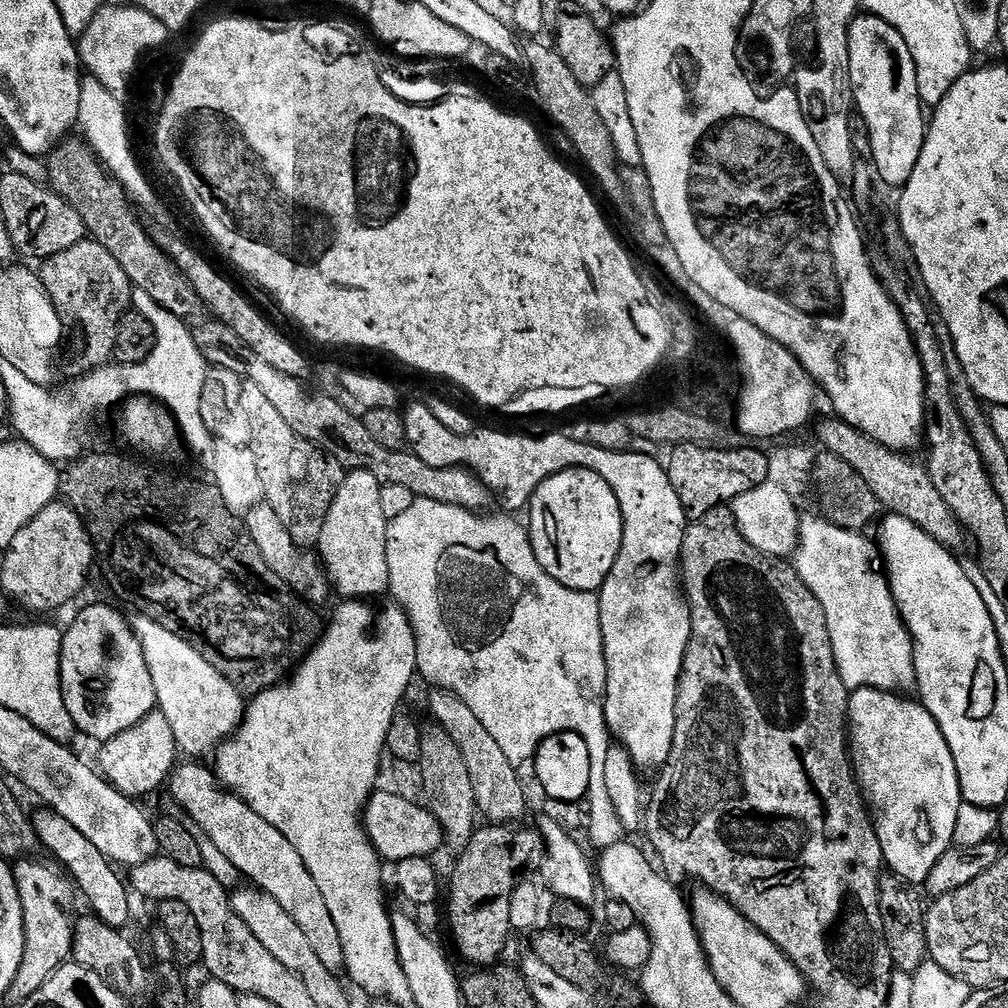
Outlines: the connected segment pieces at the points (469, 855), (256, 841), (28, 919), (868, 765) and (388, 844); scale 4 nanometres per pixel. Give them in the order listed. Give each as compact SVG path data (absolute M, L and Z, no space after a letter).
M493 824L477 827L470 842L459 853L456 869L452 872L452 885L448 888L448 924L452 927L452 940L466 963L477 969L495 965L501 959L508 935L514 929L510 922L510 898L519 884L525 883L531 872L539 873L545 859L544 836L535 827L520 829L511 824Z
M200 762L184 763L188 764L181 763L170 776L172 796L184 807L183 815L206 838L210 838L210 842L214 842L214 846L218 846L218 850L222 850L222 854L226 854L226 858L230 858L230 862L234 862L234 866L245 881L251 882L260 891L270 894L270 898L274 898L274 902L278 902L278 906L282 906L282 910L286 910L286 914L290 914L290 918L294 918L294 922L298 922L302 934L309 940L310 947L314 949L314 954L318 954L318 958L321 960L322 966L326 966L326 970L337 974L343 973L344 951L342 950L342 938L338 935L338 926L334 926L330 906L326 906L326 898L322 898L322 890L318 890L318 882L314 882L314 874L310 874L310 870L306 870L306 862L302 862L302 854L298 854L298 850L294 850L294 846L290 846L288 839L278 830L274 830L274 826L270 826L270 822L266 822L266 818L262 818L262 814L254 814L254 810L250 810L250 806L245 800L239 800L235 794L223 787L216 779L215 771L211 767L203 768L200 765L203 763Z
M20 858L11 865L12 876L16 880L18 886L18 898L22 902L22 922L24 923L24 949L22 950L22 966L18 966L18 974L14 974L14 982L10 993L13 1001L19 1002L30 998L30 994L38 994L38 990L42 990L42 986L46 986L46 982L50 982L50 978L61 968L62 965L72 960L72 930L74 927L74 915L72 916L72 892L74 896L74 884L71 879L55 863L47 862L43 864L40 860L32 860L36 858Z
M857 688L849 695L850 759L874 817L887 871L893 876L901 876L913 886L920 886L927 881L938 858L942 858L942 854L953 847L954 822L958 822L962 797L958 770L938 722L934 722L923 703L916 701L915 704L908 699L912 698L877 688Z
M383 788L373 792L368 800L362 822L376 852L387 863L397 864L414 857L433 857L432 854L443 849L445 843L444 830L430 808L420 806L400 794L386 792Z

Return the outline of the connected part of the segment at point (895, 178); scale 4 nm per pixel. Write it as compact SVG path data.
M858 14L848 28L848 49L854 108L859 116L866 118L870 130L870 163L879 179L881 176L895 190L903 189L910 174L914 174L914 166L918 166L926 131L926 112L918 94L910 46L906 46L902 34L882 22L882 18Z

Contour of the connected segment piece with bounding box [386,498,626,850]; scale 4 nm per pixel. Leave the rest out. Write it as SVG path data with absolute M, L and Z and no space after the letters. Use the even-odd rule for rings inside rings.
M417 498L410 510L404 511L398 518L394 518L388 525L388 541L386 542L386 562L388 563L388 592L395 603L408 613L412 621L412 629L416 635L416 667L421 677L425 676L430 683L436 684L437 689L453 692L478 717L478 722L486 726L486 731L498 742L498 747L510 758L510 762L517 766L531 761L539 750L540 744L559 732L577 732L586 742L590 750L590 770L592 771L592 816L590 812L590 826L592 822L592 840L597 849L603 850L621 843L625 835L625 828L615 812L614 802L610 800L610 793L606 787L605 765L606 752L610 745L608 723L604 717L604 691L606 690L606 658L604 657L604 643L602 642L602 626L600 625L600 602L595 592L575 592L562 582L550 578L546 570L538 562L532 549L532 539L528 537L527 527L508 516L488 516L492 514L473 513L465 508L450 506L446 502L434 502L430 498ZM438 552L462 552L462 560L438 560Z

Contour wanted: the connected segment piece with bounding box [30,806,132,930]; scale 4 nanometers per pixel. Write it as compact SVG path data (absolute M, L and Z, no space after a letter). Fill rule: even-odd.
M40 806L36 813L31 813L30 819L39 847L45 848L53 856L49 857L71 877L79 895L81 892L88 899L88 904L92 907L89 908L91 915L114 928L127 929L128 919L132 916L132 904L128 901L130 892L125 881L124 884L120 881L120 876L116 873L119 871L112 861L107 860L102 850L94 846L94 842L89 842L67 818L62 818L62 814L53 808Z

